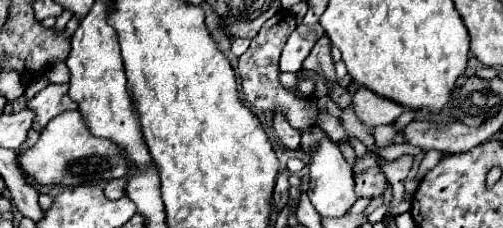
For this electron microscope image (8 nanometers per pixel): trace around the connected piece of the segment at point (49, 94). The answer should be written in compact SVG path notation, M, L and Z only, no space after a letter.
M49 84L27 104L27 108L37 112L37 118L33 124L37 132L43 132L47 122L57 114L75 108L75 102L69 98L67 90L69 90L69 84Z

